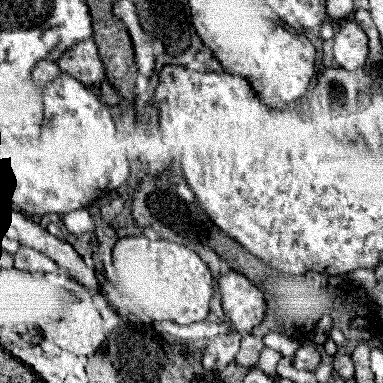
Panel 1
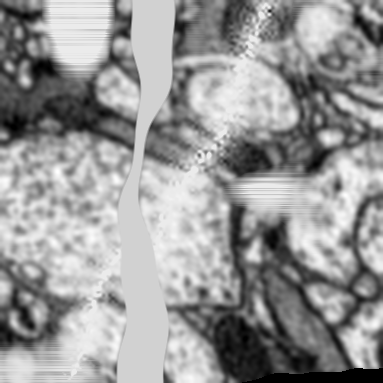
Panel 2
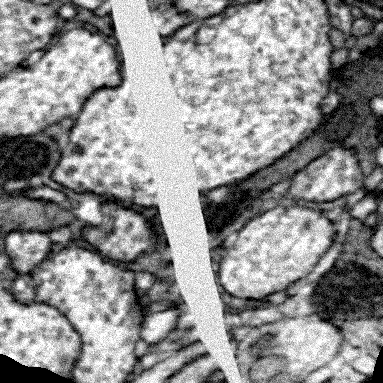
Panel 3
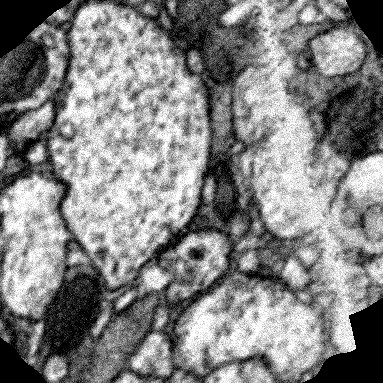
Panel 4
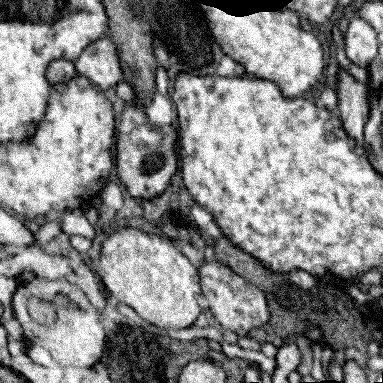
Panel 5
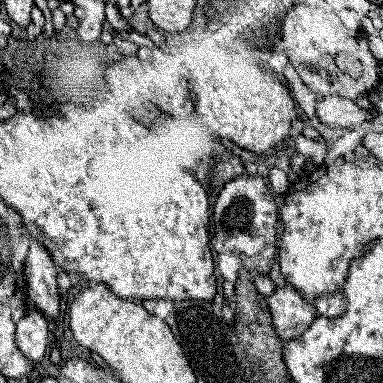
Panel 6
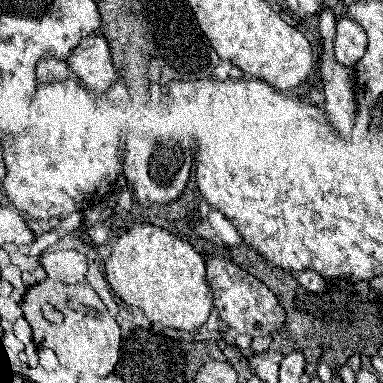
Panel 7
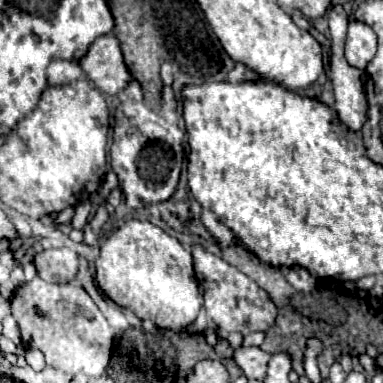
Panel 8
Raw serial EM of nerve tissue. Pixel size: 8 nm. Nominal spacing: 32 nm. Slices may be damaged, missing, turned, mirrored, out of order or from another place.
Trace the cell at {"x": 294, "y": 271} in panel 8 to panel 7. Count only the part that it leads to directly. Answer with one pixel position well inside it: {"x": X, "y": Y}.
{"x": 313, "y": 282}

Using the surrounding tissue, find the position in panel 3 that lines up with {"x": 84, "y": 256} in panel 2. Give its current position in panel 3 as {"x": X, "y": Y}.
{"x": 198, "y": 84}

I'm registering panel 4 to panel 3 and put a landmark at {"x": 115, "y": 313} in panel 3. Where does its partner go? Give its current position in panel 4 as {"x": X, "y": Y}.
{"x": 260, "y": 303}

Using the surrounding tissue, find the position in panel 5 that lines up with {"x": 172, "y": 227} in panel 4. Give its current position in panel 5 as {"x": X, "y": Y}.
{"x": 187, "y": 158}

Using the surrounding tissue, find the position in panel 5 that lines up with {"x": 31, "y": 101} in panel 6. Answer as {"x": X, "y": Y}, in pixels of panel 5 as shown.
{"x": 344, "y": 289}

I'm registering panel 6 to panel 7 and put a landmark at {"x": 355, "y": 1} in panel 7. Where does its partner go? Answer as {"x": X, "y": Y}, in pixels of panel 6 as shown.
{"x": 26, "y": 376}

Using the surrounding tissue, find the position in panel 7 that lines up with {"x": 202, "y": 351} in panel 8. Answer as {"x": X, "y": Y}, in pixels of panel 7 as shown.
{"x": 213, "y": 353}

